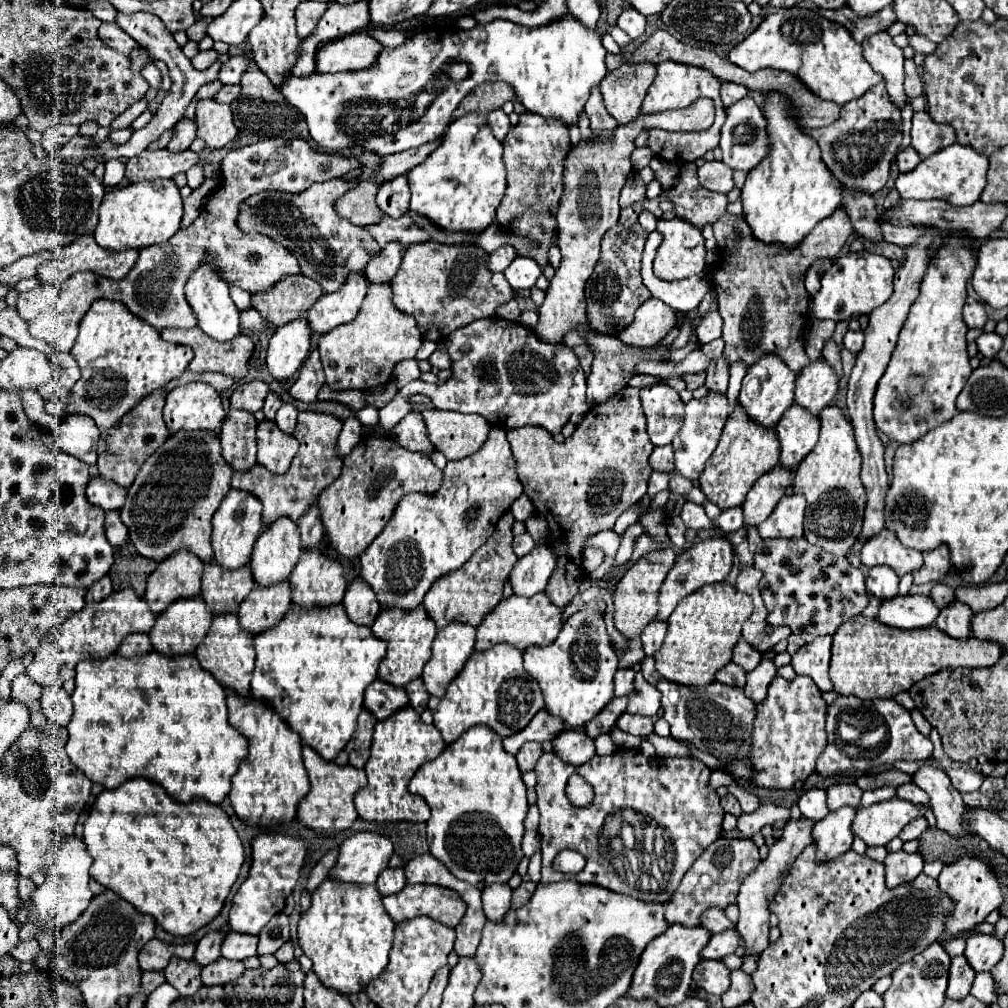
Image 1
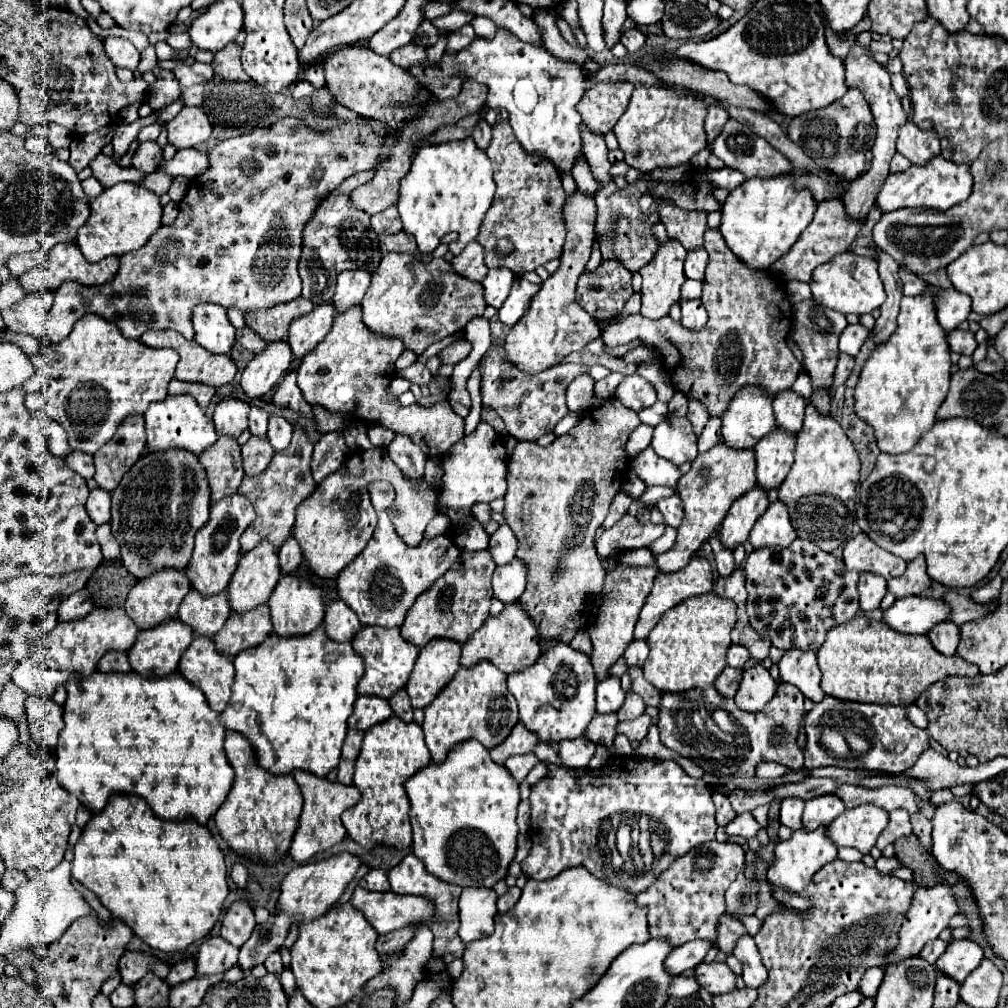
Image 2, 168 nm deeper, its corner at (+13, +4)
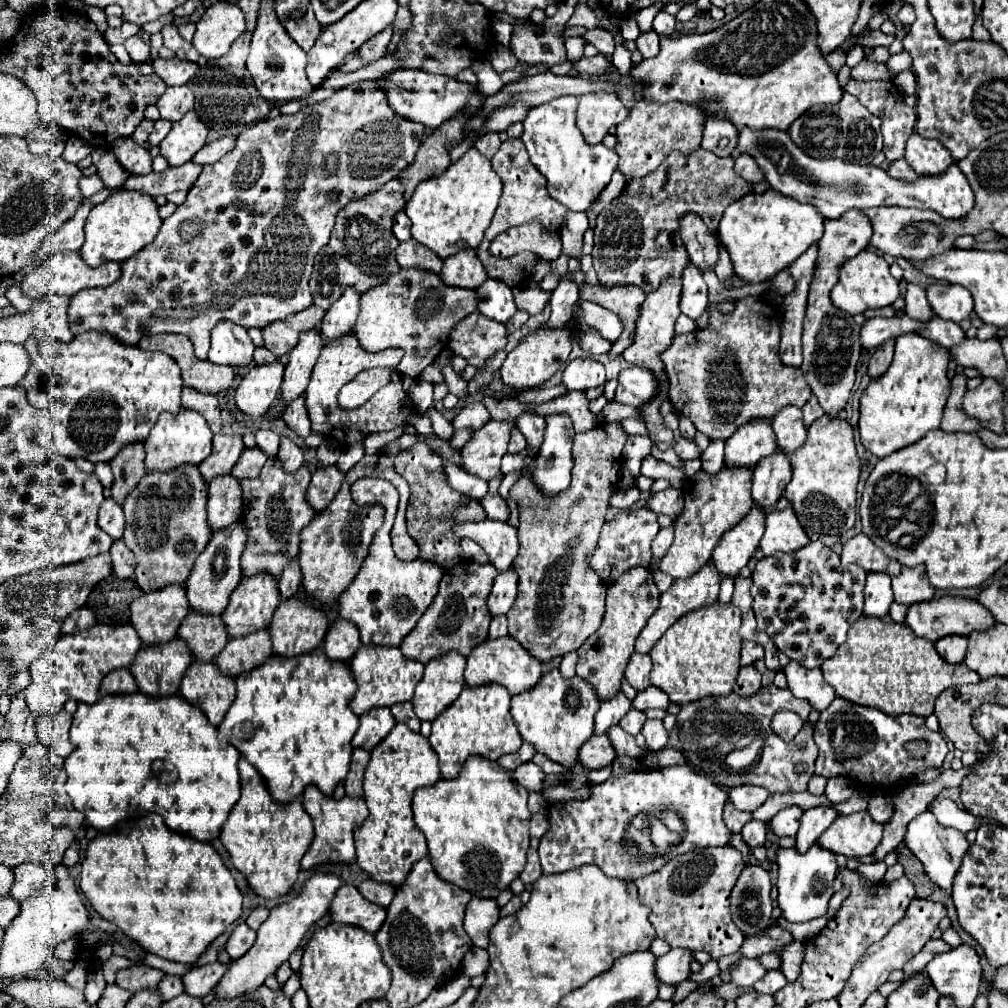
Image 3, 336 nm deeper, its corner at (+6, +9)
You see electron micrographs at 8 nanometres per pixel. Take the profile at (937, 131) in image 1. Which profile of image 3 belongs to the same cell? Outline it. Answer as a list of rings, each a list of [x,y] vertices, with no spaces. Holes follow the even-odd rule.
[[[916,132],[906,142],[904,158],[912,164],[916,174],[942,174],[952,164],[952,156],[940,140],[930,140]]]

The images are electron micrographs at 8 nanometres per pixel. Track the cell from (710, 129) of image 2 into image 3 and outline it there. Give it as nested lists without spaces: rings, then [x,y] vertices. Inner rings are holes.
[[[710,118],[704,128],[702,148],[714,152],[716,156],[730,156],[736,148],[738,130],[730,120],[724,118]]]

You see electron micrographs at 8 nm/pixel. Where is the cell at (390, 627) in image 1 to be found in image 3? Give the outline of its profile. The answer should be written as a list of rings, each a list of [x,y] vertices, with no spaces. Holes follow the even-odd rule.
[[[376,644],[360,646],[350,660],[350,668],[356,672],[360,680],[360,688],[352,698],[352,710],[358,716],[376,706],[392,706],[398,702],[412,700],[414,688],[424,674],[424,664],[406,658],[398,646],[376,646]]]

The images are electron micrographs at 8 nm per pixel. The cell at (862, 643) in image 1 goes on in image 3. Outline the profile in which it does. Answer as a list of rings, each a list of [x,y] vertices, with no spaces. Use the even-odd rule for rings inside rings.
[[[858,618],[848,630],[848,638],[838,646],[836,654],[822,664],[824,680],[838,696],[878,708],[886,714],[916,714],[930,716],[934,700],[942,690],[956,684],[980,682],[978,672],[972,672],[964,662],[950,664],[936,652],[934,642],[916,636],[906,624],[884,622],[880,618]]]

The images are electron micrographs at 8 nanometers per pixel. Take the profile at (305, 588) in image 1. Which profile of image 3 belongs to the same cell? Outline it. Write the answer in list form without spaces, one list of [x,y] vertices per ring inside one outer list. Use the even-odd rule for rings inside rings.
[[[298,596],[282,598],[282,602],[276,608],[272,622],[270,622],[270,636],[272,636],[272,644],[274,644],[274,654],[298,656],[298,654],[310,652],[322,644],[326,630],[328,630],[328,620],[322,610],[316,610],[312,604],[304,602]]]

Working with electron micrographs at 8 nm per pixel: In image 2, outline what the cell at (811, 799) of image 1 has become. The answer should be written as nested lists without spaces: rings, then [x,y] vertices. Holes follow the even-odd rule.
[[[789,797],[789,799],[783,799],[781,801],[781,823],[793,831],[801,829],[803,823],[801,823],[801,813],[803,813],[803,807],[805,807],[805,801],[803,799],[795,799],[795,797]]]

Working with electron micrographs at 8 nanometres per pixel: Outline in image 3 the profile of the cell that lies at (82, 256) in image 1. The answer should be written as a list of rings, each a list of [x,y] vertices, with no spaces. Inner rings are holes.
[[[56,252],[52,254],[42,266],[38,266],[34,272],[26,274],[20,288],[26,292],[32,300],[38,300],[46,294],[58,294],[58,296],[74,296],[78,290],[84,288],[96,288],[96,286],[108,286],[120,276],[120,264],[108,262],[100,268],[88,268],[84,260],[78,256],[78,252]]]

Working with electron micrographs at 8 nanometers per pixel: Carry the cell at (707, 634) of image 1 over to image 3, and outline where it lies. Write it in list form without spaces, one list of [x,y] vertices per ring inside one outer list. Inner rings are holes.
[[[722,602],[702,606],[684,614],[664,632],[658,644],[650,650],[654,662],[650,684],[664,690],[674,704],[694,702],[708,694],[720,696],[732,692],[736,672],[740,670],[740,620],[740,608]]]

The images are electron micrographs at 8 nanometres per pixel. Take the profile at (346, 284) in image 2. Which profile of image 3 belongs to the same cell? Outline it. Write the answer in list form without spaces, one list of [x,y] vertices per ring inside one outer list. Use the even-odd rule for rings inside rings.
[[[346,286],[342,296],[330,306],[326,316],[322,318],[320,330],[324,340],[334,340],[346,332],[350,332],[360,314],[360,292],[354,286]]]

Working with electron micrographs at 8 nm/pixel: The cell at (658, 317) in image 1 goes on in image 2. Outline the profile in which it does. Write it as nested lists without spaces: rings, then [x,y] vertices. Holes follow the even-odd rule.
[[[719,229],[705,233],[705,249],[709,253],[703,279],[703,303],[709,315],[705,329],[689,331],[681,323],[673,323],[671,317],[649,321],[643,315],[631,315],[607,327],[601,339],[607,347],[639,339],[641,345],[659,351],[673,391],[683,393],[689,401],[701,401],[709,417],[721,417],[729,409],[729,401],[745,385],[757,385],[771,397],[791,389],[801,363],[785,343],[791,331],[791,303],[783,283],[769,271],[755,271],[741,263],[725,245]]]

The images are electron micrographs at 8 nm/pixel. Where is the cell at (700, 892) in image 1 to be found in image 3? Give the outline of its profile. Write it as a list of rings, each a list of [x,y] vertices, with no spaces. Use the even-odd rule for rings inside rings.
[[[728,844],[680,854],[662,870],[636,880],[640,902],[650,908],[650,922],[658,938],[668,942],[670,948],[704,950],[714,960],[738,952],[744,934],[732,922],[728,896],[742,870],[744,860],[740,850]]]

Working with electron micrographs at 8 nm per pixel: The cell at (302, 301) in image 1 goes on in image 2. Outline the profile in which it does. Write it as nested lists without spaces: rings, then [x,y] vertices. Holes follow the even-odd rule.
[[[295,299],[289,303],[275,305],[273,309],[267,309],[267,311],[247,313],[245,321],[247,321],[247,327],[253,329],[263,341],[275,343],[275,341],[281,341],[287,337],[287,329],[289,329],[293,319],[307,315],[311,311],[313,311],[311,301]]]

